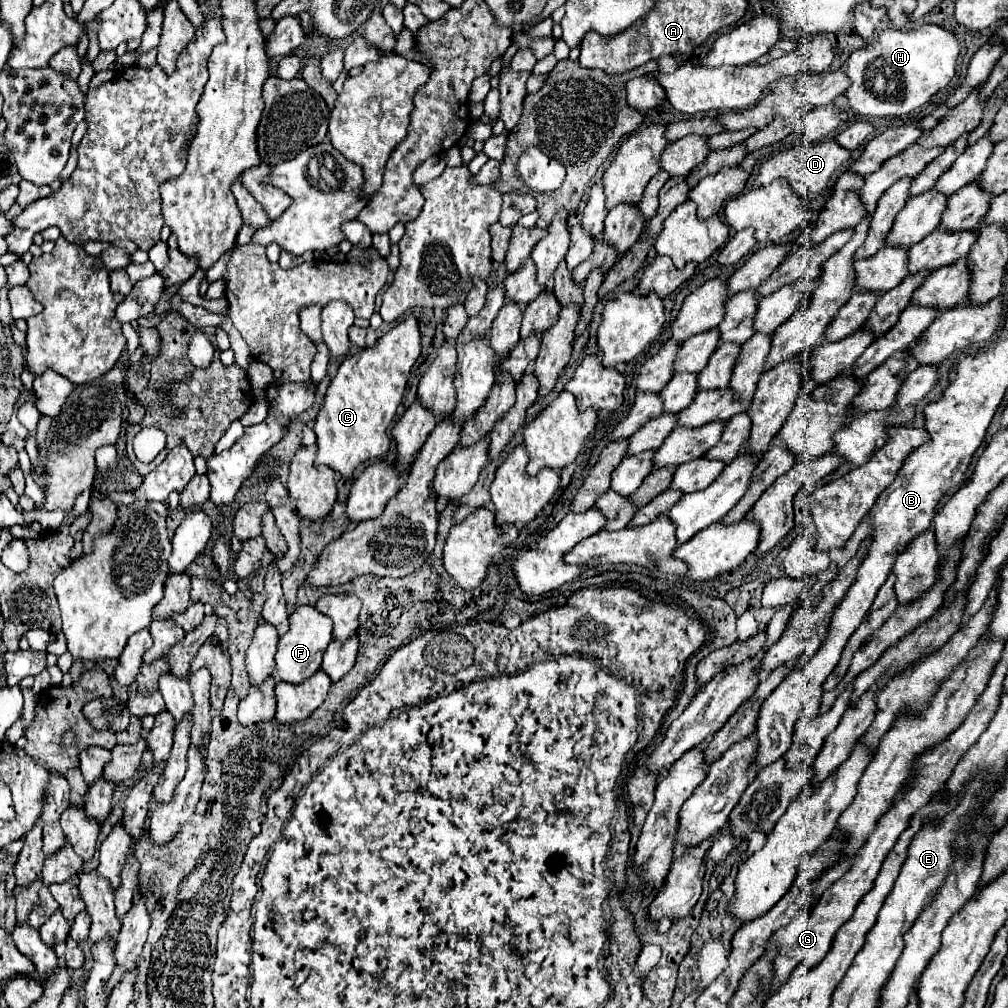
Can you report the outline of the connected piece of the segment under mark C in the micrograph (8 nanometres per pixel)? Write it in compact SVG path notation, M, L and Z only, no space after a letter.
M408 316L388 334L384 334L376 346L358 350L344 358L328 386L324 406L314 424L318 446L316 464L324 464L334 472L350 478L360 464L386 456L390 448L388 428L402 402L410 370L418 356L418 322L414 316Z

